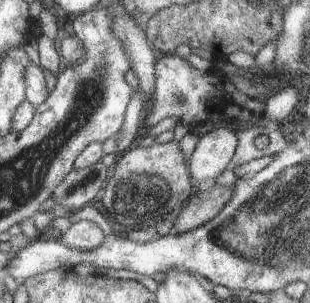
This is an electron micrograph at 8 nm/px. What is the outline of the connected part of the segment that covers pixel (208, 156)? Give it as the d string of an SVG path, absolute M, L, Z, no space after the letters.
M220 127L202 135L196 149L190 153L192 179L214 179L230 163L232 153L238 153L238 135L232 129Z

